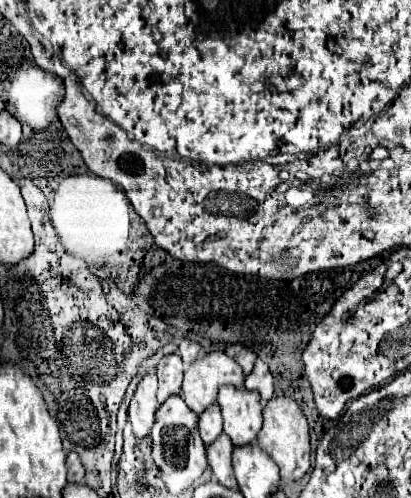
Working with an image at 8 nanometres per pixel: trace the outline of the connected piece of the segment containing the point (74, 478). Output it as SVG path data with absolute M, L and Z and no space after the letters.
M71 452L71 454L67 456L67 468L69 468L69 472L67 472L67 480L69 480L69 482L83 482L85 470L83 470L81 460L79 460L77 454Z

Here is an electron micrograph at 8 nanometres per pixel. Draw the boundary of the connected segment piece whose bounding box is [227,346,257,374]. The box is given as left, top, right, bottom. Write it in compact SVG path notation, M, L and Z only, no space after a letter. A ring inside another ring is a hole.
M231 346L231 348L227 348L227 354L233 360L237 360L237 364L243 368L245 374L249 374L253 370L255 362L257 362L257 356L253 352L249 352L247 348L243 348L243 346Z

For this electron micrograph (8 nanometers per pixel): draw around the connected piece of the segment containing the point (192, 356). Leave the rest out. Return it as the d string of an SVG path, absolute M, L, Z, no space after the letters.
M183 340L181 346L179 346L179 354L181 354L185 364L193 364L199 356L199 344L191 342L191 340Z

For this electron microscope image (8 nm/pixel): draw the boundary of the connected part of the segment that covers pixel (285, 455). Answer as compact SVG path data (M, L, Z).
M281 396L267 402L267 406L263 408L263 428L257 436L257 446L267 452L267 456L279 466L283 482L301 480L309 472L309 426L301 406L295 400Z

